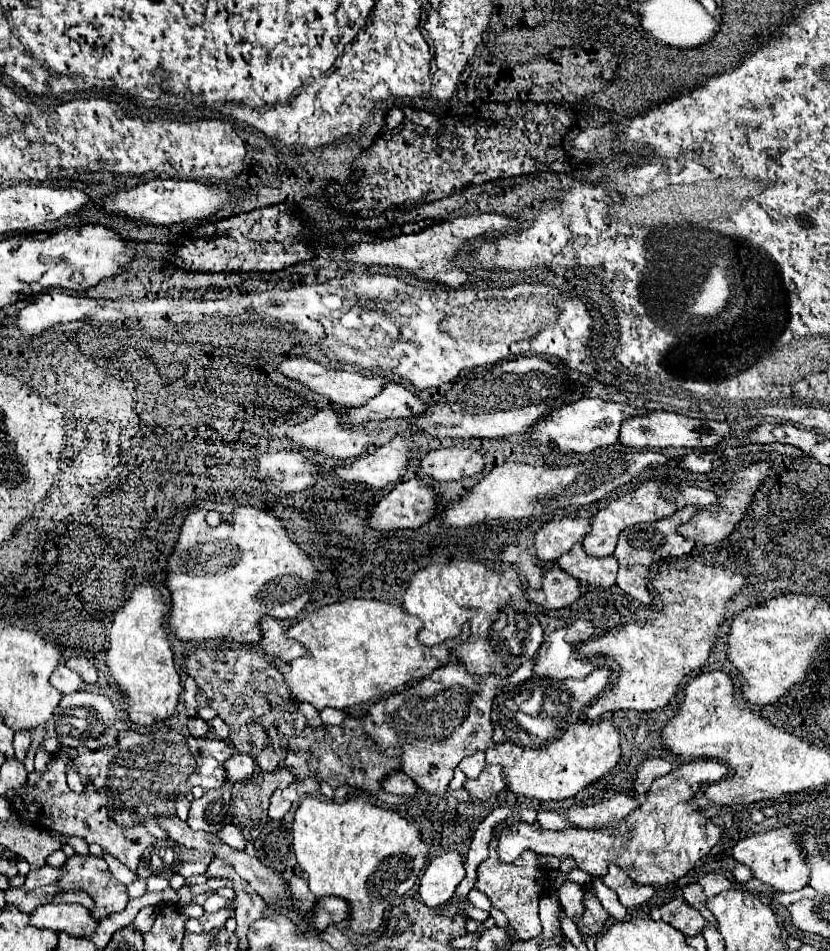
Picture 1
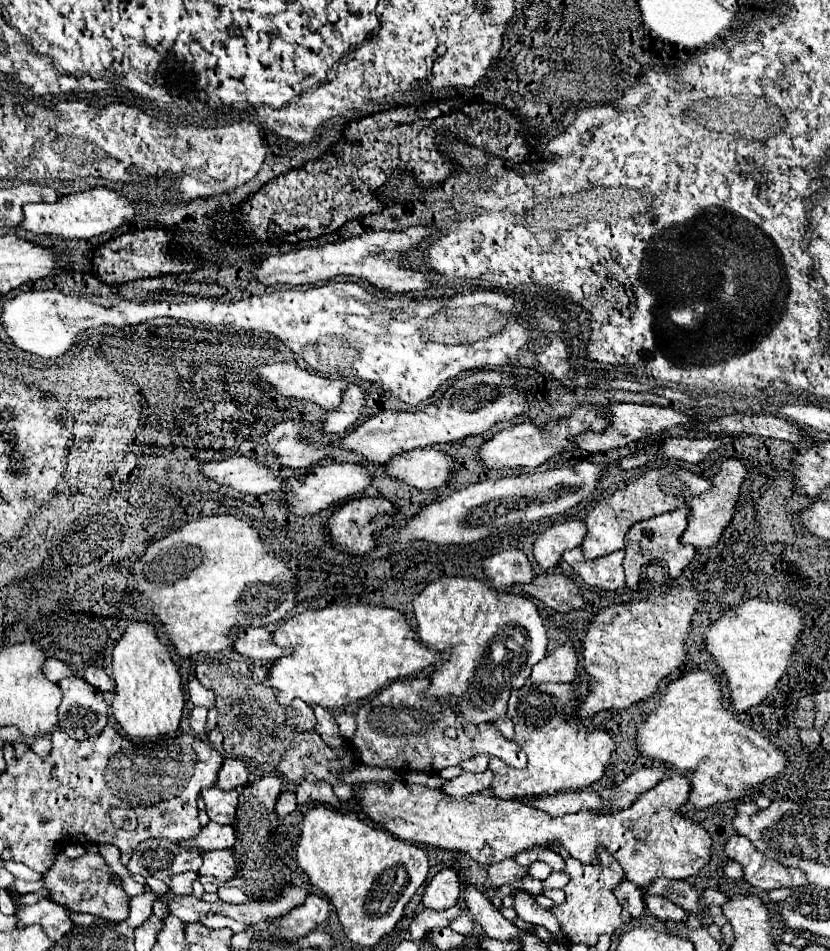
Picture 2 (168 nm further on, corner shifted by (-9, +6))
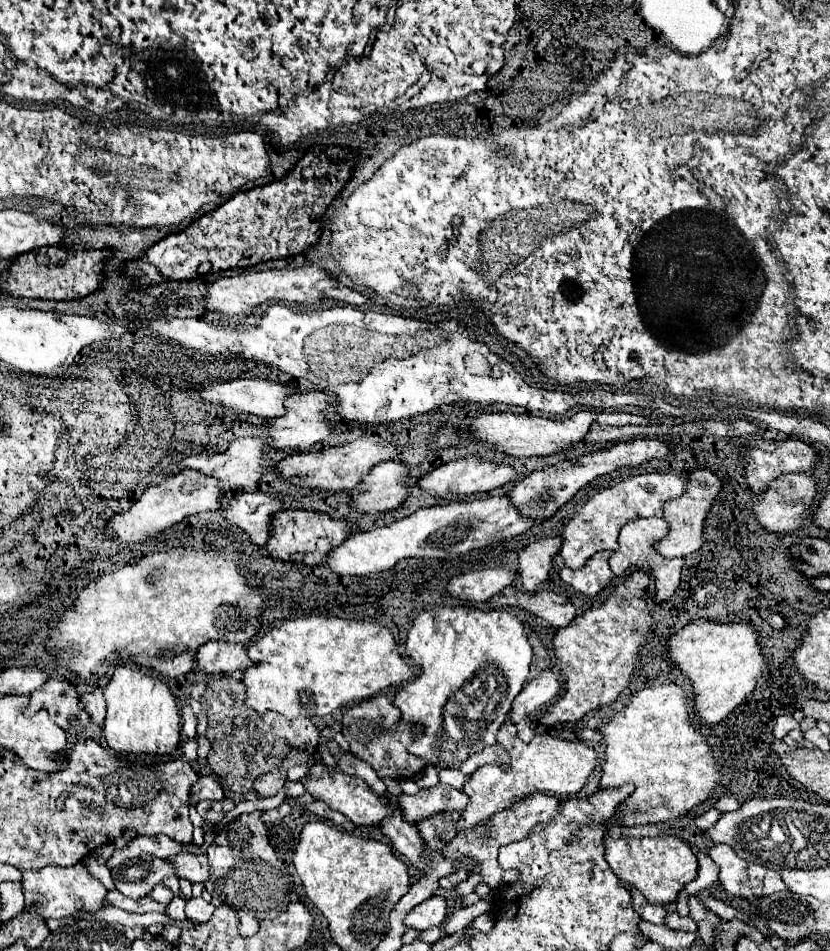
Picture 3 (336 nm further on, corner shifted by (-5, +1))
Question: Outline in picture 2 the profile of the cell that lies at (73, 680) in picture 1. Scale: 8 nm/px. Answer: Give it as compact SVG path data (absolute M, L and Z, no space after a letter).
M47 658L45 664L43 664L43 674L47 676L47 680L59 682L59 680L63 680L63 678L69 678L73 672L71 672L71 668L69 668L67 664L63 664L61 660L57 660L57 658Z

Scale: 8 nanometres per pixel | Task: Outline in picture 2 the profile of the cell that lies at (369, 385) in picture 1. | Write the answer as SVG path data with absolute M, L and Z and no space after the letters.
M271 364L261 366L255 370L257 380L269 384L277 394L285 398L297 398L297 400L309 400L317 406L329 410L337 408L341 402L341 392L347 386L343 380L331 380L325 376L315 376L297 364Z

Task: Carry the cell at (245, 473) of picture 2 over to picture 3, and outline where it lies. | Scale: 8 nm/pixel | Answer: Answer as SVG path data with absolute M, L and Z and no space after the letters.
M183 469L177 475L165 479L163 483L149 487L127 513L115 515L107 529L117 539L117 543L137 543L159 535L175 523L181 523L187 515L195 515L199 511L217 511L223 501L225 493L215 477L207 477L197 469Z

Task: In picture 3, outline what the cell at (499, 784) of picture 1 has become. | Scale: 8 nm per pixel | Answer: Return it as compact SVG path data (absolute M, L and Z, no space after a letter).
M435 785L431 789L421 789L417 795L399 795L399 805L403 805L403 819L409 823L421 821L437 811L461 811L465 809L469 797L449 785Z

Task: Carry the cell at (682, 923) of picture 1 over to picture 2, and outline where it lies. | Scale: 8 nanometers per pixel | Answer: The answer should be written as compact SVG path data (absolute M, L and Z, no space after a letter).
M645 894L645 896L643 896L643 902L645 902L647 910L649 910L657 920L661 920L661 922L667 922L667 920L685 922L685 920L689 918L689 914L687 914L681 906L673 904L673 902L667 900L667 898Z

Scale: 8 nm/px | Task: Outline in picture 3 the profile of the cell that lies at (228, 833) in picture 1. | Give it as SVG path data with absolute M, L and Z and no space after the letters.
M155 835L155 837L139 837L139 839L133 839L127 843L127 847L123 851L115 851L111 855L111 859L107 861L107 867L115 867L115 865L121 865L125 863L127 859L137 859L137 857L143 857L143 855L155 855L155 857L175 857L177 853L181 851L187 851L189 845L185 843L179 843L171 837L165 837L165 835Z

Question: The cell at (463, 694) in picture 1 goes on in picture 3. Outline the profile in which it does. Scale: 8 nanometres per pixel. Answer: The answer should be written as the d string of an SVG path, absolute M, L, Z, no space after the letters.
M375 695L365 703L359 703L345 711L343 715L343 735L351 745L351 753L371 765L375 773L391 779L413 779L417 777L431 761L423 757L415 757L407 751L407 745L423 737L423 725L421 723L405 723L401 717L401 711L395 707L393 699L387 695Z

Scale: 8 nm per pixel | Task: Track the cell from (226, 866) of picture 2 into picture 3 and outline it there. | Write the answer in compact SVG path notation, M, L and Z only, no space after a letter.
M179 853L179 857L173 857L169 861L175 865L177 877L181 877L181 879L187 879L191 883L205 883L209 879L207 855Z

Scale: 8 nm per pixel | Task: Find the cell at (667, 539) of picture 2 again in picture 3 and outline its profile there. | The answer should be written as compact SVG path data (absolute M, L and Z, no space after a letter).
M649 517L649 519L635 519L631 523L627 523L621 533L619 533L619 549L615 551L615 555L609 559L611 571L621 577L621 575L629 575L631 571L645 571L651 573L655 577L657 583L657 593L655 593L655 601L665 601L673 595L673 591L679 585L679 575L681 575L681 567L683 567L683 559L665 559L657 549L655 543L661 541L669 531L669 523L663 517Z

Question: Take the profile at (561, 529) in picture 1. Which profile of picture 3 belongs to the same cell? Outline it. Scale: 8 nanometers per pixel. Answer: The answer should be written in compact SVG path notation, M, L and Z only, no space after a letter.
M545 537L531 545L527 545L519 555L519 571L521 581L527 591L535 591L551 571L551 561L559 553L563 545L563 537Z

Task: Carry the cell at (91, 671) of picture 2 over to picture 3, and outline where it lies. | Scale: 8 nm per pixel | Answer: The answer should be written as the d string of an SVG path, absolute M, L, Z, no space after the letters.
M91 689L91 691L83 693L81 695L81 703L83 703L83 707L87 707L87 713L91 715L93 723L103 725L103 719L105 719L105 697L103 697L103 691L101 689Z

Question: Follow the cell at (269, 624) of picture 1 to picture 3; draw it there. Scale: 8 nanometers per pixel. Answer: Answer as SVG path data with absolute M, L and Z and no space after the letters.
M207 641L197 651L197 667L205 673L233 673L249 669L253 663L247 655L247 645L227 641Z

